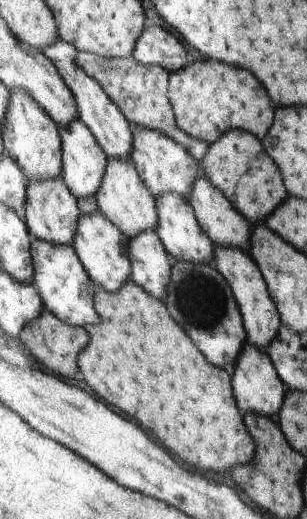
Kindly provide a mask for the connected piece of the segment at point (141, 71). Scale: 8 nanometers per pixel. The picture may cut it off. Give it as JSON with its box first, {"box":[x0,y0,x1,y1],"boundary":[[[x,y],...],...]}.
{"box":[78,52,210,162],"boundary":[[[79,52],[78,64],[88,75],[91,75],[104,88],[111,99],[119,106],[120,111],[127,116],[134,126],[144,126],[153,130],[158,130],[171,136],[176,143],[183,144],[187,151],[201,162],[210,149],[207,141],[196,139],[195,136],[188,135],[176,123],[170,100],[167,96],[169,84],[169,71],[155,65],[144,65],[133,56],[125,58],[105,58],[99,55]]]}

